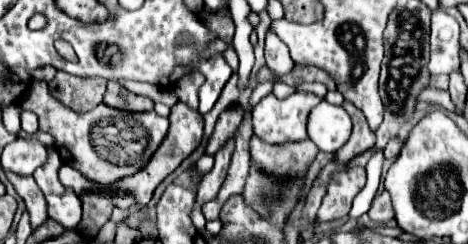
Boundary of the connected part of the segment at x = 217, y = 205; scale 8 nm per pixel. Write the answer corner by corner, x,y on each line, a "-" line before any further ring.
221,186
217,197
202,206
202,212
206,220
219,219
219,211
221,211
226,200
228,200
232,195
235,195
234,192
232,192
232,188
222,188

